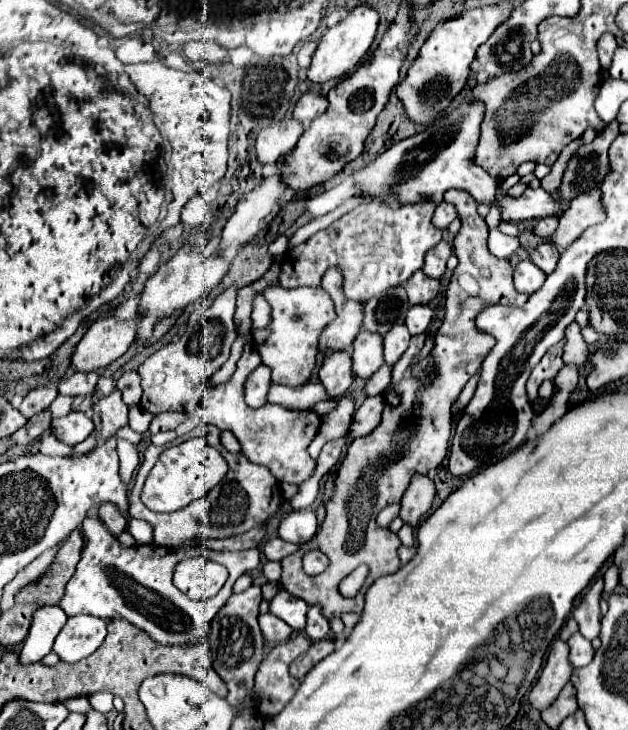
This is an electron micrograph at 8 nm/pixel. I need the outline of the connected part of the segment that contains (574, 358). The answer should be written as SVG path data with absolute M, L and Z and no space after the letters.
M573 322L567 328L567 344L563 348L563 360L565 364L575 364L575 366L583 366L589 358L589 346L581 336L581 328Z

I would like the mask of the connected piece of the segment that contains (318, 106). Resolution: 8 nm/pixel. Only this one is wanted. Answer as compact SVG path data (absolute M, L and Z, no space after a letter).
M303 94L293 108L293 118L299 120L303 126L307 126L307 124L311 124L311 120L315 116L323 114L325 110L327 110L327 100L325 98Z

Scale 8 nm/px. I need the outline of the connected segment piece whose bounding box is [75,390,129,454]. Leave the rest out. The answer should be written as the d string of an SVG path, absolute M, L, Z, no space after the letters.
M115 390L109 396L101 398L95 406L93 406L93 424L95 424L95 432L83 440L81 444L75 446L77 454L85 454L91 452L101 440L111 438L119 428L127 426L129 418L127 418L127 404L121 398L121 392Z

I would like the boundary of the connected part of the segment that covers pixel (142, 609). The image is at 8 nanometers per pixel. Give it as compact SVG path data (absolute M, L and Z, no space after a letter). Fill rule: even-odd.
M91 514L83 522L83 534L85 534L85 550L77 564L75 574L65 586L65 596L61 598L59 606L67 612L67 616L91 614L105 620L123 618L133 626L145 630L155 642L165 646L197 644L197 640L209 632L209 624L219 612L219 608L233 594L235 580L241 574L251 572L259 566L257 548L241 550L241 552L211 552L207 548L169 550L163 546L159 548L159 546L146 544L135 545L127 550L119 546L117 538L107 532L107 528L101 524L101 520L95 514ZM195 556L207 556L209 560L215 560L229 570L229 580L221 590L219 600L193 602L193 600L187 600L187 596L173 586L171 578L175 572L175 566L181 560L195 558Z

